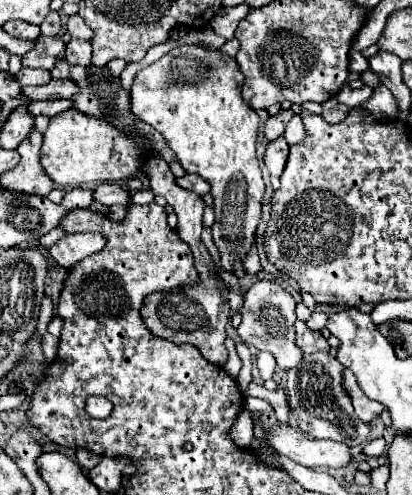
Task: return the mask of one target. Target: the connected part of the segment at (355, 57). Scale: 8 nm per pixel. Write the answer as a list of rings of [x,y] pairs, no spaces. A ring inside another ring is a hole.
[[[351,51],[349,54],[349,60],[351,72],[361,74],[369,68],[368,59],[366,59],[360,52]]]

